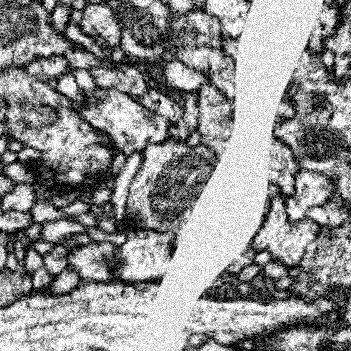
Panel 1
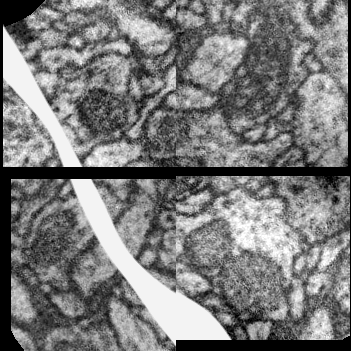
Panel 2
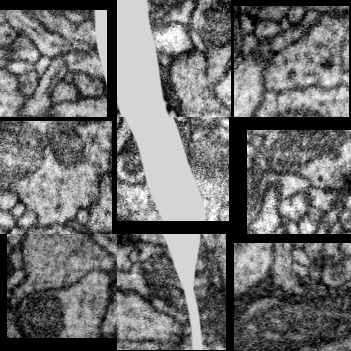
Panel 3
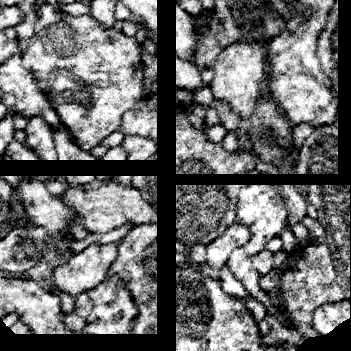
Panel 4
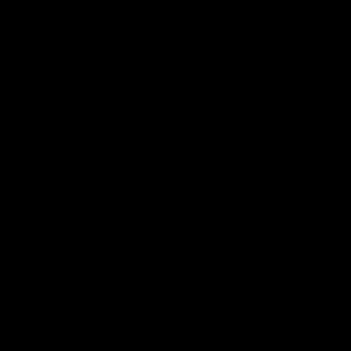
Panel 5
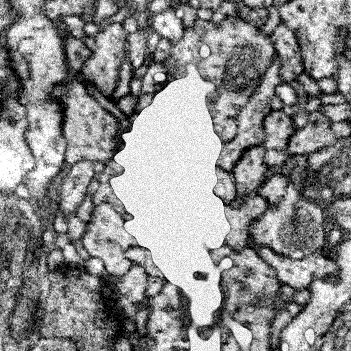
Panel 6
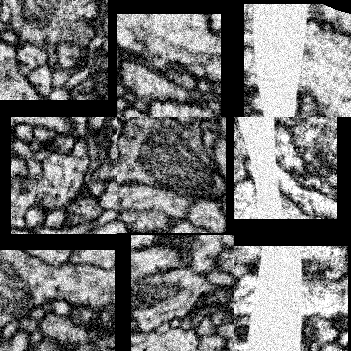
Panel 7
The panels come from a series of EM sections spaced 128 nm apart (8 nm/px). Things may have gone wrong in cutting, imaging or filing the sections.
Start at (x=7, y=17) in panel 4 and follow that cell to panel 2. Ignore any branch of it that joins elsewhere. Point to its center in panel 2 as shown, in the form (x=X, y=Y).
(x=257, y=332)

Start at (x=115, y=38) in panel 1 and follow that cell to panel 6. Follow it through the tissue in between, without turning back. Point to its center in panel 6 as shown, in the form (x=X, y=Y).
(x=316, y=135)

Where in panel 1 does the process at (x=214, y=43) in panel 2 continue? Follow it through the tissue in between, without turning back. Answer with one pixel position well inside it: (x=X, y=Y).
(x=288, y=242)

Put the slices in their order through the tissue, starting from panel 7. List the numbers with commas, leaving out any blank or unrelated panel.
7, 1, 6, 4, 3, 2

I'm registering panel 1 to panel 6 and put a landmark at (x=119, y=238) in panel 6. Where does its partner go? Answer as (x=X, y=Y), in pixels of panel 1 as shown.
(x=276, y=236)

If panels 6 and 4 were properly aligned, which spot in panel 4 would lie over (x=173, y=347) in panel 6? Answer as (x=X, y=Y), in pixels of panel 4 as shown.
(x=232, y=346)

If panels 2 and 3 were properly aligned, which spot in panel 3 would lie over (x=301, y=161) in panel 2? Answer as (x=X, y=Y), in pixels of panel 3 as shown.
(x=97, y=257)

